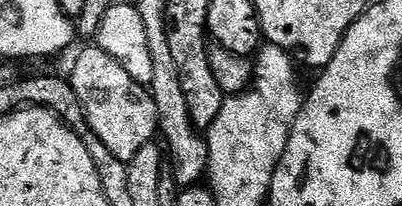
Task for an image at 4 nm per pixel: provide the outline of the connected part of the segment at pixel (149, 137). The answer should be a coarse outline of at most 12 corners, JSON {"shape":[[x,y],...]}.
{"shape":[[99,46],[70,79],[87,131],[127,162],[157,139],[158,114]]}

